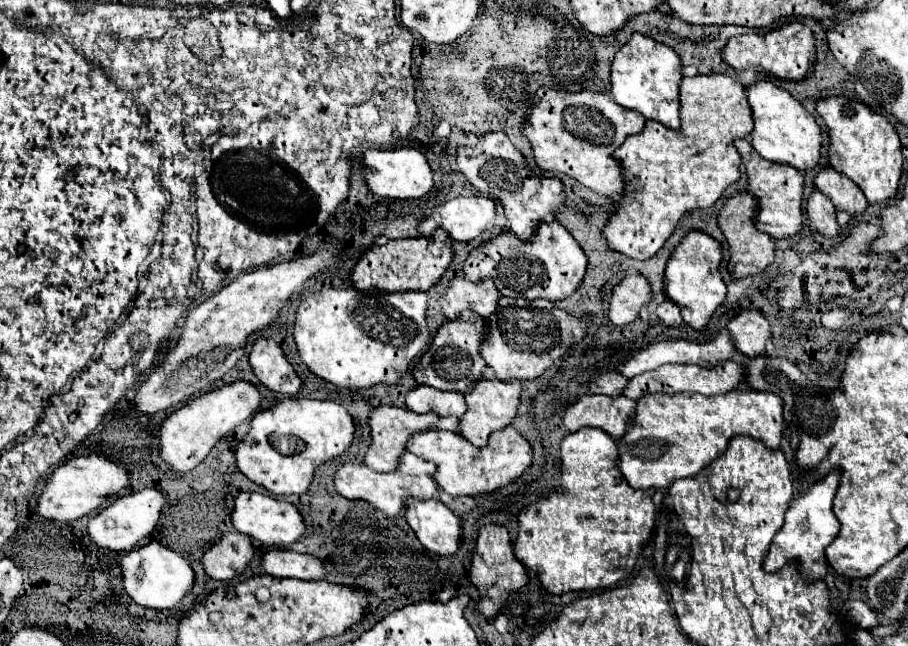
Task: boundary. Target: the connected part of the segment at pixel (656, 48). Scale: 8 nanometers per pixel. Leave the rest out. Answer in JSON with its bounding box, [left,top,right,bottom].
[611,33,681,129]

